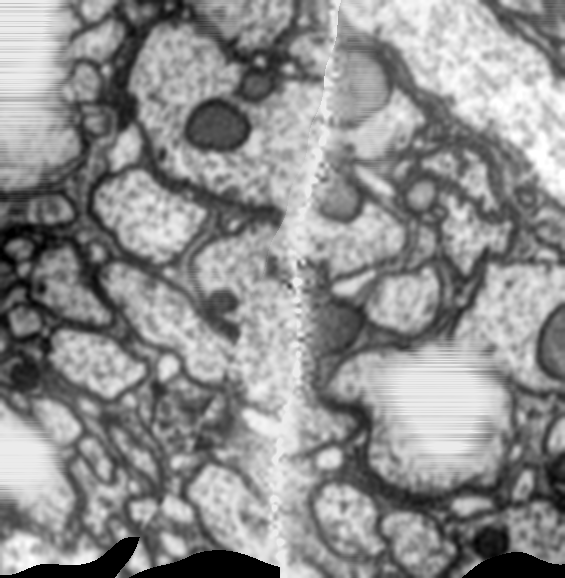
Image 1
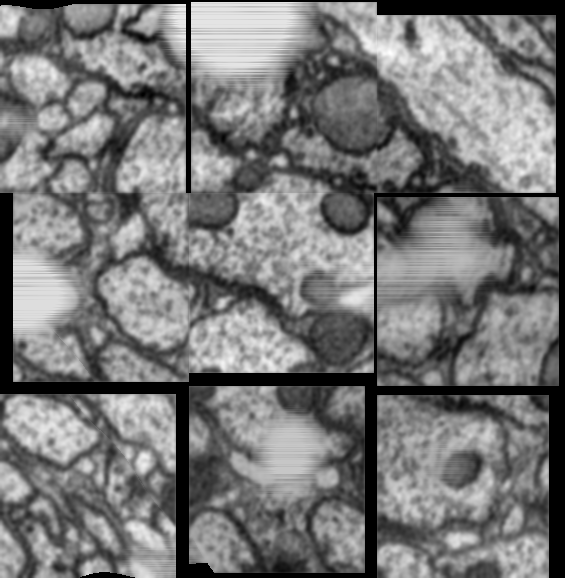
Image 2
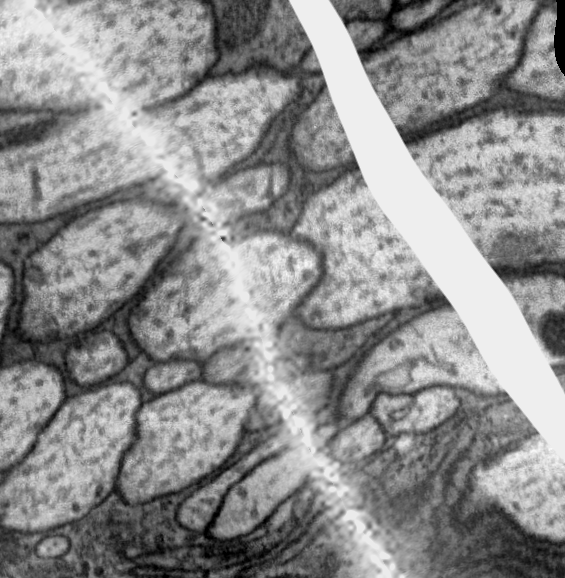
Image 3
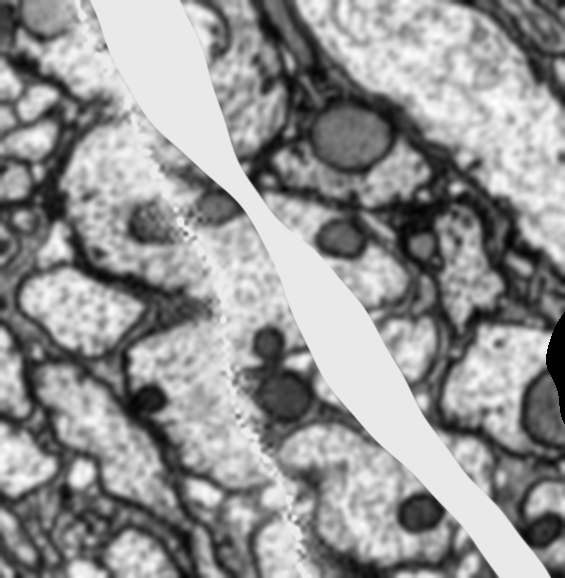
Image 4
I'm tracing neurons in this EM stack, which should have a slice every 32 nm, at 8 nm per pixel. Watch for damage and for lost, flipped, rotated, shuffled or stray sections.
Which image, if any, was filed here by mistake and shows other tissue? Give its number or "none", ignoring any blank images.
3

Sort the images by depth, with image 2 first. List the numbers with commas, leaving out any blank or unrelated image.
2, 1, 4

